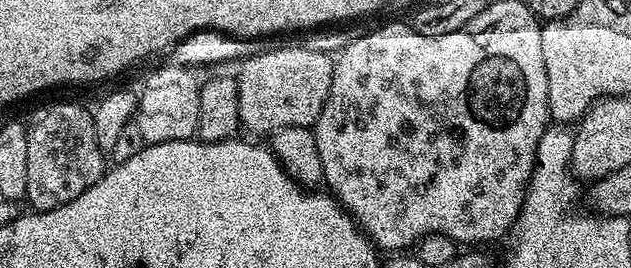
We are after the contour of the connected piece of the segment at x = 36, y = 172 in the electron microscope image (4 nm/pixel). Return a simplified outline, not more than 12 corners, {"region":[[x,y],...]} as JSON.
{"region":[[92,111],[32,114],[25,200],[46,212],[105,174]]}

